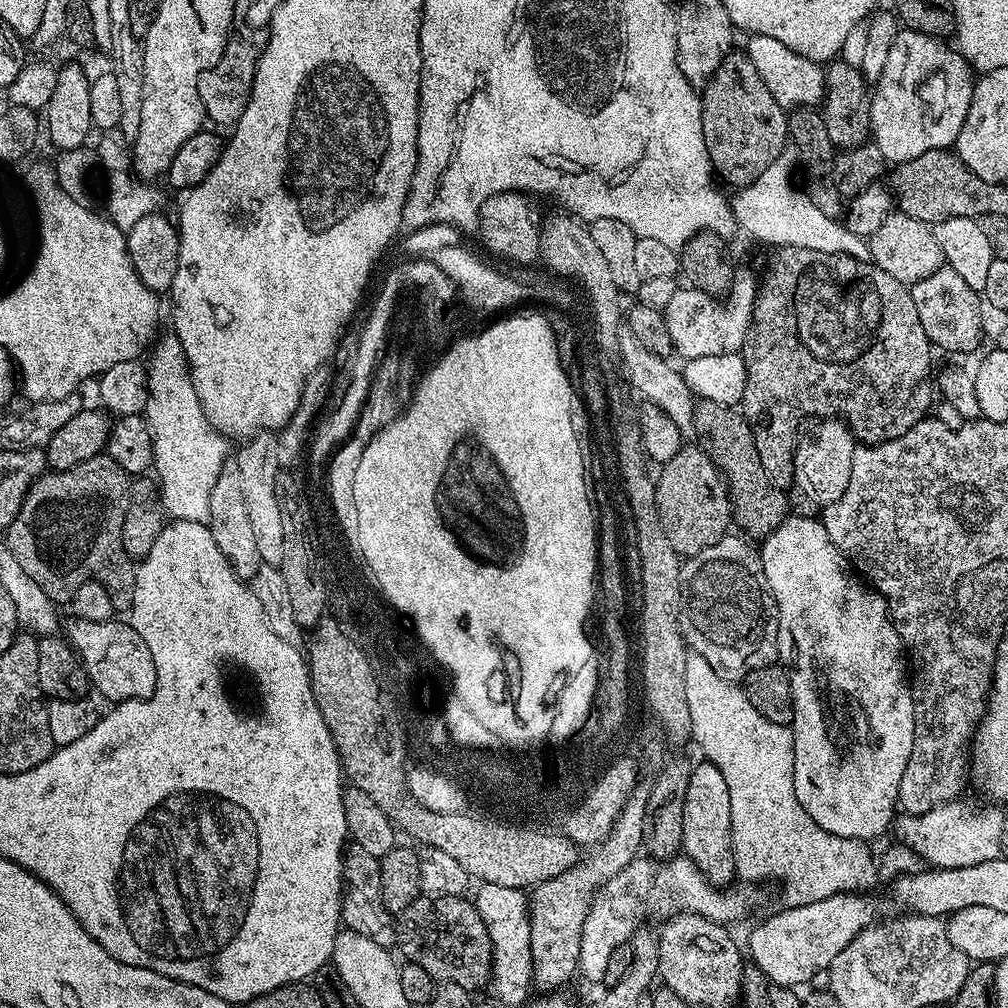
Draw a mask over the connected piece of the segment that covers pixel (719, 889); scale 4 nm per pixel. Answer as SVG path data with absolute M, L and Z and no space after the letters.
M683 854L674 856L660 867L658 867L657 861L651 858L632 860L622 870L618 870L618 874L614 874L600 887L599 892L592 897L588 905L586 922L582 926L582 938L580 939L579 975L581 977L584 975L588 980L603 981L604 975L607 974L607 962L610 961L611 954L619 948L625 947L631 941L637 928L645 923L644 915L647 912L652 916L660 916L659 918L671 918L681 912L697 912L702 918L713 920L715 924L732 926L735 920L750 915L756 908L756 892L752 889L755 887L736 887L711 884L698 870L698 866L694 866L694 862Z

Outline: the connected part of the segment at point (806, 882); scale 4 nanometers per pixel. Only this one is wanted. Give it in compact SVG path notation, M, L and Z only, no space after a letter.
M695 654L689 655L686 662L686 702L690 702L690 722L692 723L694 744L697 744L704 751L703 759L707 763L718 766L718 770L722 770L722 778L726 778L726 787L730 789L730 822L732 823L732 837L734 838L734 866L736 867L737 877L744 882L781 880L784 883L783 903L789 908L799 904L818 902L822 898L830 898L843 892L864 894L872 890L868 888L872 888L876 882L878 883L878 860L875 855L872 857L872 852L868 849L871 847L865 841L842 838L838 834L830 834L826 830L822 830L822 826L818 826L818 822L814 822L810 818L810 814L806 814L806 810L802 810L802 806L794 794L794 738L792 737L791 727L787 724L775 724L766 718L762 718L762 714L758 714L758 710L754 710L750 698L739 683L722 678L716 673L714 666L710 666L710 662L706 662L706 658Z

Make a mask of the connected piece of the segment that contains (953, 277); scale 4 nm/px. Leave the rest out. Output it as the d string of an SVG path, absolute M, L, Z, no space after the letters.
M945 266L934 270L930 278L911 285L910 291L914 310L918 310L918 322L922 322L929 344L944 352L972 352L979 346L984 336L985 312L981 293L973 290L953 268Z

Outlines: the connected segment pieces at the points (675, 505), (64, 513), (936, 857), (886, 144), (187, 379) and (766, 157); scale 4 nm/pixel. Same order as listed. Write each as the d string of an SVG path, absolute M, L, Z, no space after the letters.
M680 448L678 454L670 458L670 462L659 465L655 482L656 505L662 530L666 530L670 546L674 546L682 558L702 554L706 546L714 546L714 542L718 542L729 531L733 518L728 485L724 483L724 475L704 453L703 448Z
M107 454L86 458L86 462L78 462L78 466L70 470L45 471L30 486L18 510L18 518L14 518L14 522L6 529L8 549L14 554L18 566L22 566L22 570L26 570L26 574L30 574L30 578L34 578L34 582L46 590L51 600L71 601L78 586L87 580L97 580L106 586L113 609L117 613L127 613L134 602L136 581L133 557L128 556L122 546L122 522L130 506L131 489L132 480L128 472L122 470L122 466Z
M955 800L935 807L922 815L899 813L892 823L892 834L901 844L914 850L931 867L962 869L1001 857L1004 838L1004 814L997 805L978 808Z
M904 28L894 38L882 78L871 93L871 139L893 165L918 158L926 150L951 149L970 110L974 72L964 55L939 36Z
M175 334L167 335L164 337L161 335L146 356L148 401L145 403L142 415L148 421L148 427L152 429L154 472L157 472L155 475L158 477L160 499L165 513L178 520L204 522L210 514L210 490L214 490L214 482L218 482L218 474L222 474L222 466L230 459L230 452L228 452L230 440L204 416L200 399L192 385L188 359L182 350L180 340Z
M733 50L722 58L718 70L714 70L708 83L703 85L700 113L702 138L706 138L710 162L715 175L725 185L743 186L754 182L770 168L784 148L789 147L788 112L774 102L747 51Z

